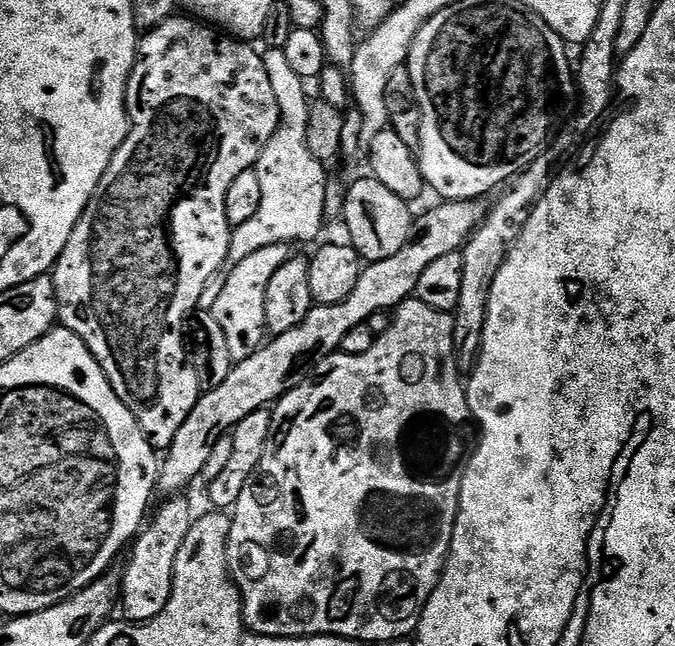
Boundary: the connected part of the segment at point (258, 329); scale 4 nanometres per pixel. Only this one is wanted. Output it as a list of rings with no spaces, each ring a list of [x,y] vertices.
[[[275,244],[250,254],[245,261],[229,269],[226,286],[214,302],[211,313],[226,336],[226,344],[233,363],[245,361],[263,347],[267,331],[265,326],[266,287],[269,286],[278,267],[291,260],[293,255],[289,245]]]

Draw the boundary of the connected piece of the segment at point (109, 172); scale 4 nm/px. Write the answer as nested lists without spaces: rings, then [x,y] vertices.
[[[176,14],[171,18],[159,24],[157,28],[145,31],[138,40],[138,55],[136,64],[132,67],[132,73],[128,79],[128,89],[126,90],[126,102],[128,103],[128,137],[122,142],[122,146],[114,154],[114,158],[110,162],[110,166],[106,170],[106,174],[102,174],[102,182],[98,182],[98,186],[94,190],[94,194],[90,198],[90,202],[86,206],[86,210],[78,218],[78,222],[74,226],[74,230],[70,234],[70,238],[66,242],[66,246],[62,250],[62,254],[56,259],[56,266],[52,269],[50,275],[52,285],[56,291],[56,314],[59,323],[70,329],[74,334],[78,334],[78,338],[82,338],[82,342],[90,350],[90,354],[94,354],[94,358],[102,366],[102,370],[106,374],[106,378],[110,382],[110,386],[114,390],[114,394],[118,394],[118,398],[122,398],[122,402],[130,410],[130,414],[134,414],[134,418],[138,422],[138,426],[142,430],[144,437],[150,442],[150,446],[157,450],[167,450],[170,442],[174,442],[174,434],[178,434],[178,429],[182,427],[182,422],[186,422],[186,418],[190,414],[190,410],[194,410],[194,406],[199,402],[202,395],[198,386],[198,378],[196,370],[190,363],[189,353],[186,351],[186,318],[191,317],[192,313],[198,309],[198,298],[202,298],[202,290],[206,290],[206,282],[210,282],[210,278],[218,271],[224,268],[224,263],[228,257],[230,250],[230,242],[232,241],[233,226],[227,220],[227,190],[234,183],[234,178],[243,171],[255,169],[258,158],[262,154],[262,150],[266,146],[266,142],[270,142],[270,138],[274,138],[274,130],[278,130],[280,125],[280,111],[278,110],[278,101],[274,94],[274,90],[270,83],[270,77],[266,75],[266,66],[264,65],[263,55],[258,51],[255,52],[251,43],[243,40],[237,40],[235,36],[227,35],[215,27],[209,26],[207,23],[201,22],[196,18],[189,18],[184,14]]]

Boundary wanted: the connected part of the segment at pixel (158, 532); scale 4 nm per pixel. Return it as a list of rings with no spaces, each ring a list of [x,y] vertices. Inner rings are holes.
[[[184,498],[165,499],[165,504],[157,512],[155,509],[151,513],[150,519],[143,525],[142,531],[131,545],[132,553],[131,548],[127,553],[128,565],[120,576],[118,597],[119,607],[124,607],[125,621],[145,624],[148,620],[158,618],[158,614],[166,610],[166,602],[170,602],[174,586],[174,562],[178,562],[178,550],[182,550],[182,542],[186,542],[186,534],[190,534],[194,519],[191,506],[180,499]]]

